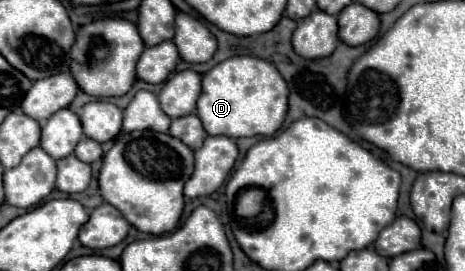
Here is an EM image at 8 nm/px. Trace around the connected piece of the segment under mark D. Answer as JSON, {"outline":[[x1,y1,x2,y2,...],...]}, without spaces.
{"outline":[[230,57,202,75,202,95,196,107,198,107,198,117,202,119,202,125,208,135,226,135,230,139,254,137,254,135,270,137,284,123,288,111,288,95,290,95,288,85,272,63,260,57]]}

